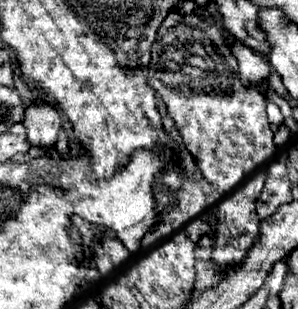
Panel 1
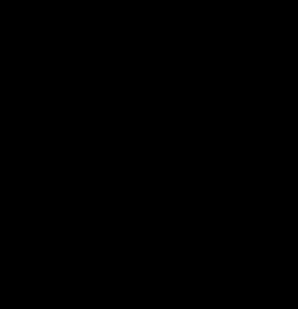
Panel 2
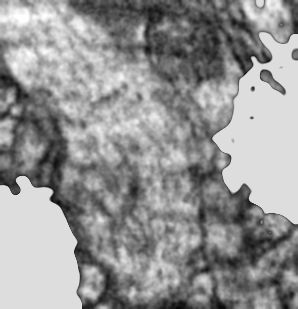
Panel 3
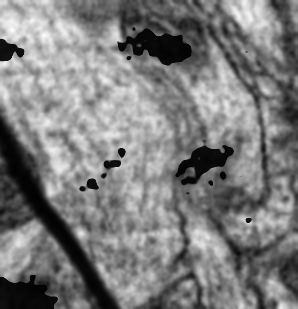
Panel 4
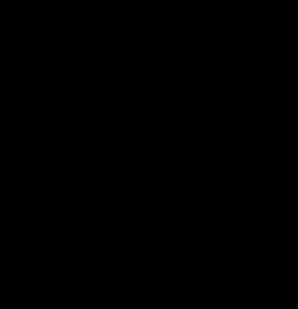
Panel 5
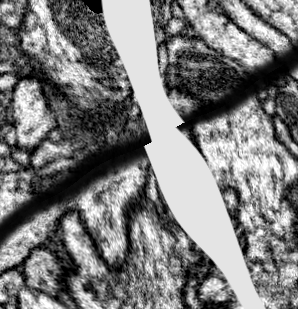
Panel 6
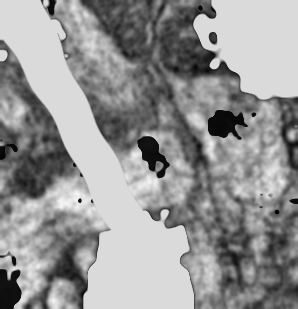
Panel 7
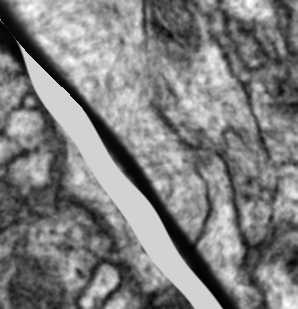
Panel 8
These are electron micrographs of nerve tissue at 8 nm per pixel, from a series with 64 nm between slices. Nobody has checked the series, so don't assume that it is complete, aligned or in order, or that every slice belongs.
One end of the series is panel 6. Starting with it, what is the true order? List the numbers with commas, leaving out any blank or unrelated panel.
6, 7, 1, 3, 4, 8

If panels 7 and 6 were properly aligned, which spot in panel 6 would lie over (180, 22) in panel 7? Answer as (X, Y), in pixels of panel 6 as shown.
(189, 53)

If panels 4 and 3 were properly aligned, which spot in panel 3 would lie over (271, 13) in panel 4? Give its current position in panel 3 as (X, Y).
(277, 0)

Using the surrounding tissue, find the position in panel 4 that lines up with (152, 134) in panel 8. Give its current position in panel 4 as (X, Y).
(152, 129)

